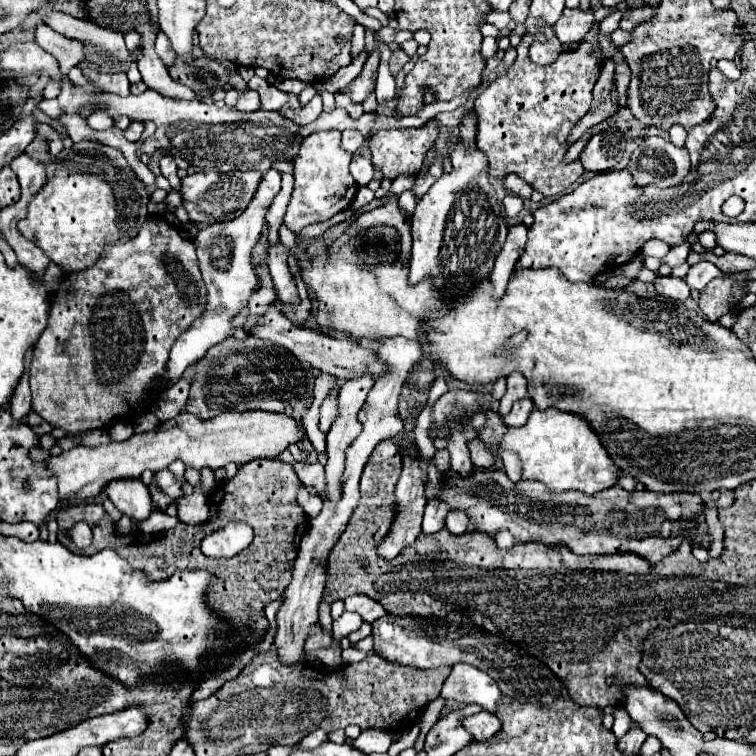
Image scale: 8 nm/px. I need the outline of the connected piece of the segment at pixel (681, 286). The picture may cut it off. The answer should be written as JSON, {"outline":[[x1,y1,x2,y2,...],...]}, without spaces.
{"outline":[[659,277,655,281,655,289,663,297,669,297,669,299,681,301,681,303,689,297,689,285,677,277]]}

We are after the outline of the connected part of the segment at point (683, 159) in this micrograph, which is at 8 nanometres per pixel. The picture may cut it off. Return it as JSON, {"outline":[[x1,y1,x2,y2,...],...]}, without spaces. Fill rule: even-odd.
{"outline":[[647,137,631,155,627,167,637,187,655,185,669,189,681,185,691,169,685,147,675,147,663,137]]}

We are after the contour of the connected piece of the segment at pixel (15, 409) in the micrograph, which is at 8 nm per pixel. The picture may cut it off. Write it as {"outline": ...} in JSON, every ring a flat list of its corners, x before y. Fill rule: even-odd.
{"outline":[[25,371,17,389,15,389,15,395,11,397,11,417,13,419,23,419,31,409,31,393,29,393,29,373]]}

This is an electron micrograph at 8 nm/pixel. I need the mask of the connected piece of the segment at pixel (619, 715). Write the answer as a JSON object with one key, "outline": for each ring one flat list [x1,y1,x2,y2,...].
{"outline":[[616,707,613,714,614,722,611,731,617,739,620,739,630,729,631,718,624,707]]}

